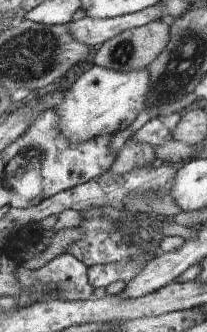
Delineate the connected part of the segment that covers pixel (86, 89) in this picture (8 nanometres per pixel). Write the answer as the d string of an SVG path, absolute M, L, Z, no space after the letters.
M91 63L75 77L73 86L65 92L63 102L56 106L61 136L69 142L83 142L126 130L145 108L146 96L152 89L149 85L148 68L117 72Z

